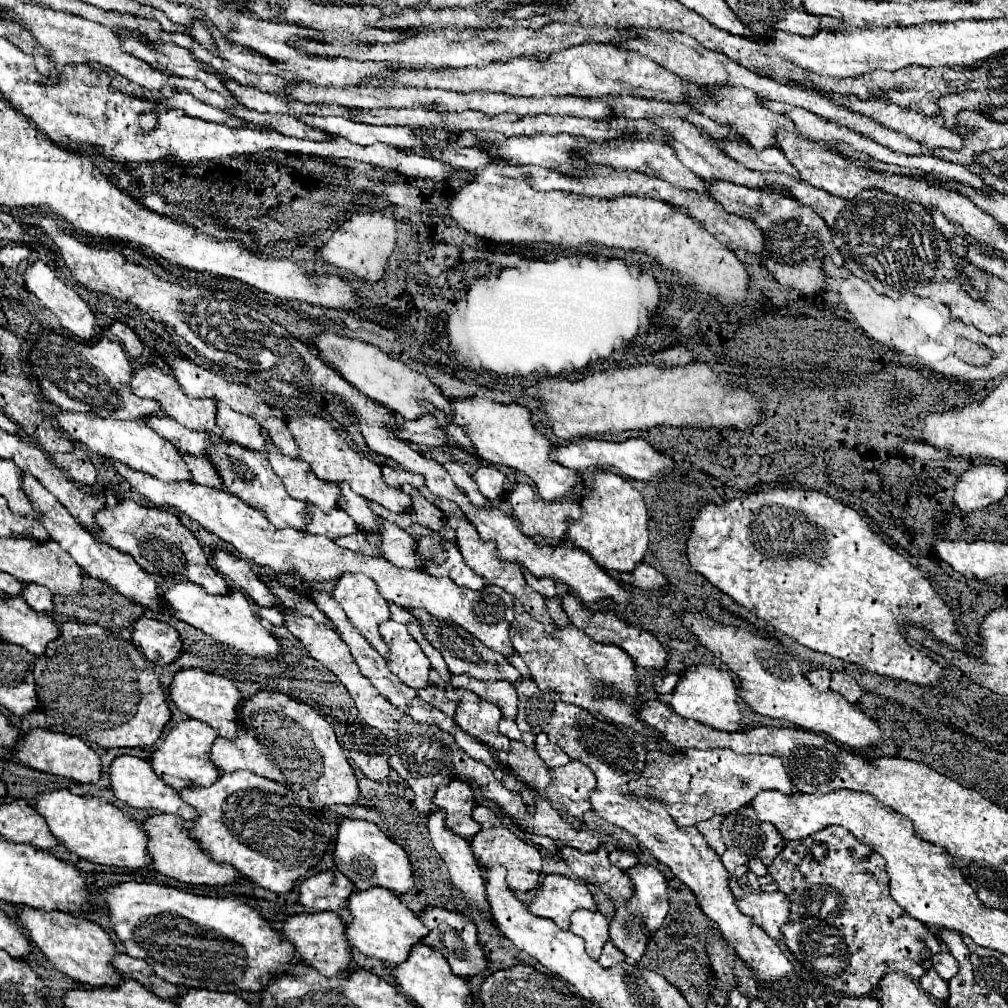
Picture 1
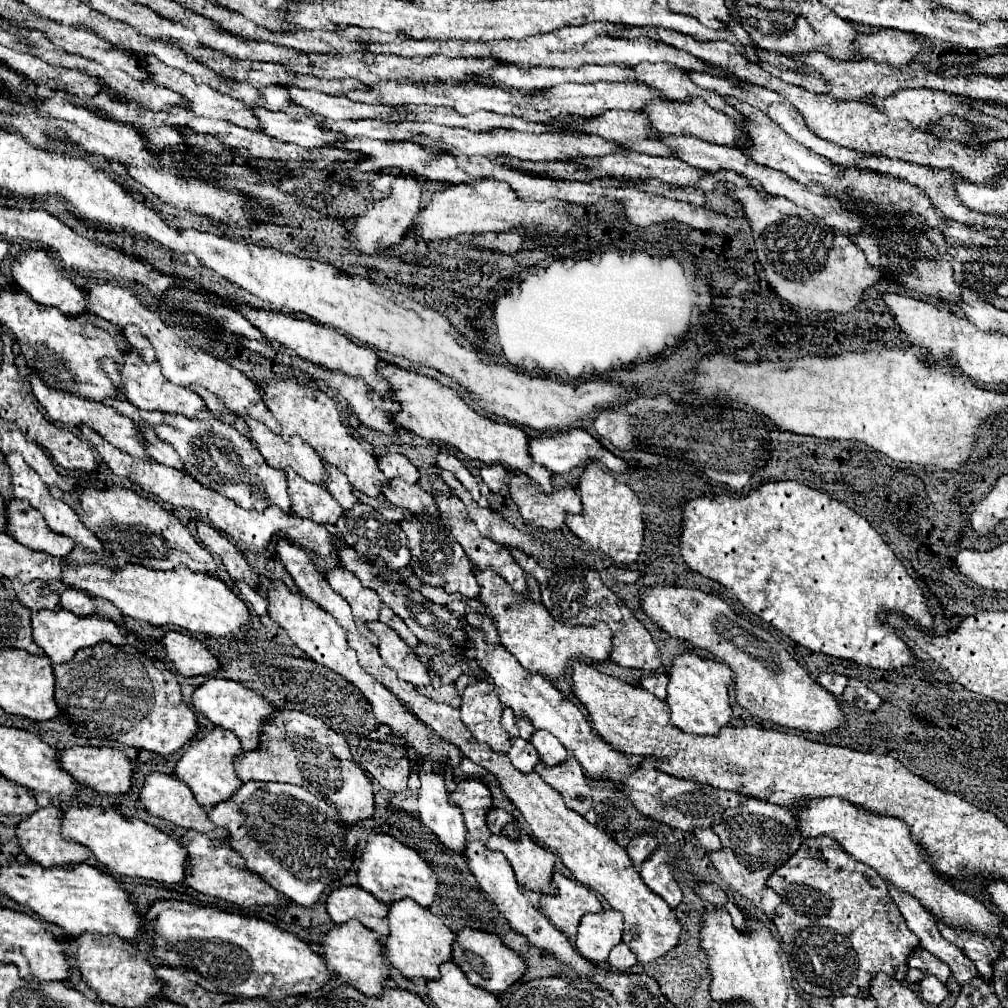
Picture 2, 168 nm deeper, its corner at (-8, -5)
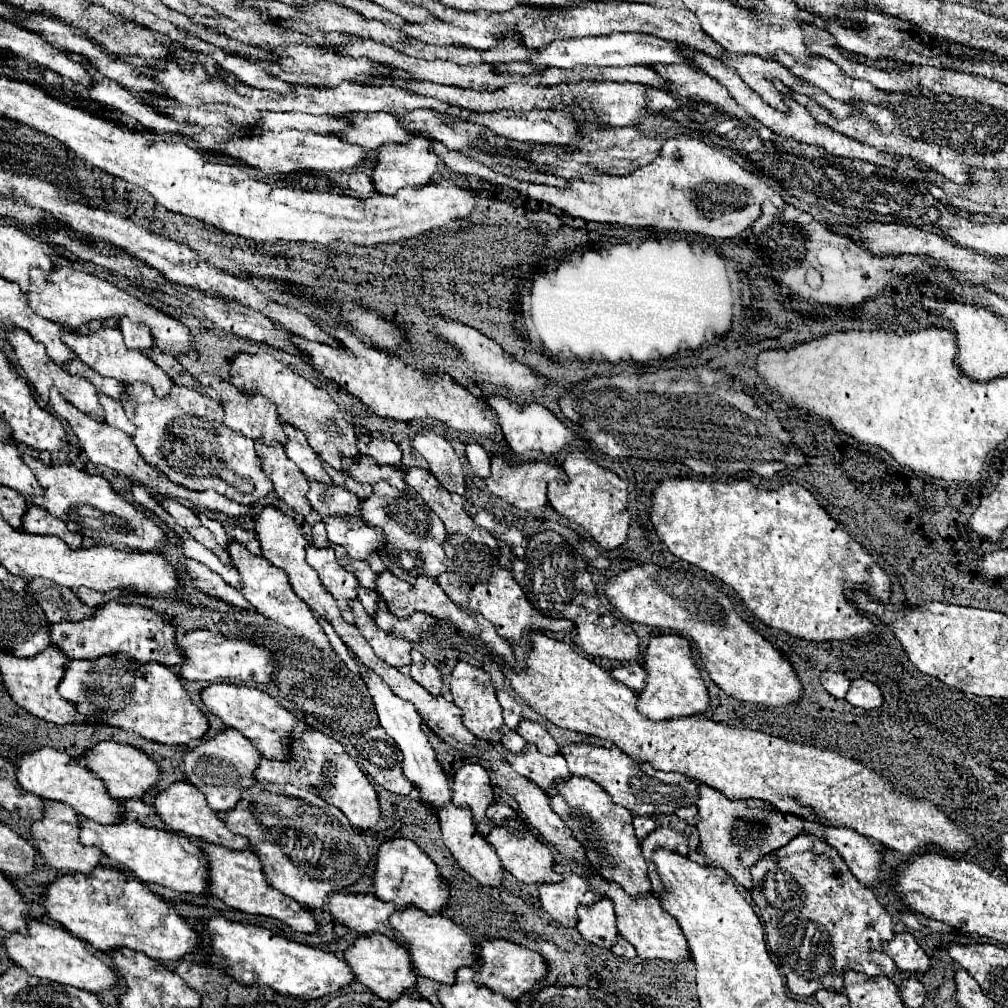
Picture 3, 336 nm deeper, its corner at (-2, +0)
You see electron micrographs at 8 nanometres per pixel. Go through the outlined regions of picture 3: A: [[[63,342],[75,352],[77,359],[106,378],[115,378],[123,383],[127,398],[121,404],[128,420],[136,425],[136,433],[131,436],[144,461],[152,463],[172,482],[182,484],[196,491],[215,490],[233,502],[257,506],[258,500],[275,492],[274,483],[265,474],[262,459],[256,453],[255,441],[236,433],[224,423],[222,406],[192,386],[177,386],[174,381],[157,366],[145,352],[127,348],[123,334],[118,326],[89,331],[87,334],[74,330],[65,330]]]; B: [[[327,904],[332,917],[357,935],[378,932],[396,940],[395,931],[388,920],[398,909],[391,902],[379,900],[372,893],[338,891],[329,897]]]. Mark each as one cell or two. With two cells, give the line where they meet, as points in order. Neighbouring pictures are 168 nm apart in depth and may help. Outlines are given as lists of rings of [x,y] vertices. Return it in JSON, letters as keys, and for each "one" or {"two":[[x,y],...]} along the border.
{"A":{"two":[[125,385],[142,382],[158,397],[168,395],[175,385]]},"B":"one"}

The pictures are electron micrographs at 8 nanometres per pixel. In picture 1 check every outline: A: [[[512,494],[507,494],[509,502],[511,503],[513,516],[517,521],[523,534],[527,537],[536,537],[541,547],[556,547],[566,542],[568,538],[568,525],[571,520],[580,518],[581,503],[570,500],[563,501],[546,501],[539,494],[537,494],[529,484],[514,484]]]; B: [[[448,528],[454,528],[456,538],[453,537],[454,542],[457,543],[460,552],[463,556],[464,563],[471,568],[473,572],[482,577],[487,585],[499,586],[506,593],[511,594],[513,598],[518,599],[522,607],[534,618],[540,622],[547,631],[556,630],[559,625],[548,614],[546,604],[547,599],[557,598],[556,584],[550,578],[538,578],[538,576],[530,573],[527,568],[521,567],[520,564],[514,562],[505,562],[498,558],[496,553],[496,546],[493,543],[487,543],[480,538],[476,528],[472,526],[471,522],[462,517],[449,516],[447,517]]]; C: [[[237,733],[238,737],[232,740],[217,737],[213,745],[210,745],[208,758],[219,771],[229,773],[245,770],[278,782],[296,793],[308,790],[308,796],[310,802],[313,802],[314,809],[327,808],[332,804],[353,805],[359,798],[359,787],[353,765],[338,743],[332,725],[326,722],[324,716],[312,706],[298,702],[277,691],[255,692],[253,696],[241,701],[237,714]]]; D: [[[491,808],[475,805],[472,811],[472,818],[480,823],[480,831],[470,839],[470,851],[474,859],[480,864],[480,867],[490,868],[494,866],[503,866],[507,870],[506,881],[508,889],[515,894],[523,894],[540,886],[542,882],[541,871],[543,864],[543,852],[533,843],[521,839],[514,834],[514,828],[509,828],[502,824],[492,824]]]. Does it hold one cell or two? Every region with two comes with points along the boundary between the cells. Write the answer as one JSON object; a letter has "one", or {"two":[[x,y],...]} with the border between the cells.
{"A":"one","B":{"two":[[522,567],[521,570],[525,583],[546,599]]},"C":"one","D":"one"}

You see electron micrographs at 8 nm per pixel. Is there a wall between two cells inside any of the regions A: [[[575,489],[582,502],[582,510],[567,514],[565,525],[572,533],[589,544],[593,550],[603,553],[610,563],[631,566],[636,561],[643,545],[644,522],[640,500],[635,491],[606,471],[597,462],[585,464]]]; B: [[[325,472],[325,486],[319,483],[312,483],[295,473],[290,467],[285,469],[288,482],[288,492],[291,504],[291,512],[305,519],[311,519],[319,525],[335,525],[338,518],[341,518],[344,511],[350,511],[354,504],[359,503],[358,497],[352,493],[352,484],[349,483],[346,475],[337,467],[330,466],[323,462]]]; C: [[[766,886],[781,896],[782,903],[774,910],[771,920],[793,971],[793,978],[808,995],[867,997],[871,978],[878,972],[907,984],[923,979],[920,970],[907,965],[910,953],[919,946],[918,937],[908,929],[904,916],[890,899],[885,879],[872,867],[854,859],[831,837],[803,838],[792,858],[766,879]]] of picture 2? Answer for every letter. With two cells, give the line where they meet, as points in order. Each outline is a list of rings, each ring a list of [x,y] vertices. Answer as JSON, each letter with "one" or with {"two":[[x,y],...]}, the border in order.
{"A":"one","B":{"two":[[325,486],[334,499],[343,511]]},"C":"one"}

